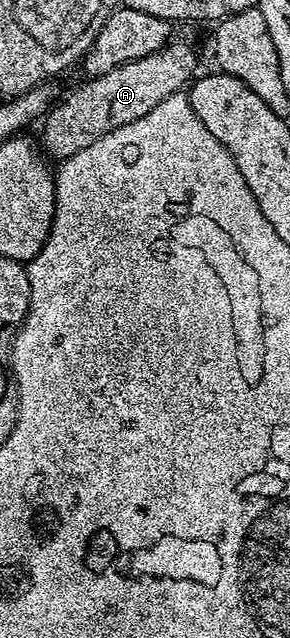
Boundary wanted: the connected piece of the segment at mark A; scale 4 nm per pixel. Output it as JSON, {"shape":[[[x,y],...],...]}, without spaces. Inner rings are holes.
{"shape":[[[169,42],[160,51],[146,54],[146,58],[119,64],[106,74],[85,79],[85,84],[78,85],[65,100],[57,99],[42,120],[43,151],[49,157],[56,156],[57,161],[66,160],[78,154],[78,150],[86,150],[90,142],[98,142],[110,130],[118,130],[118,126],[150,114],[158,102],[177,95],[183,89],[180,87],[187,85],[197,72],[195,50],[188,44],[176,43]]]}

